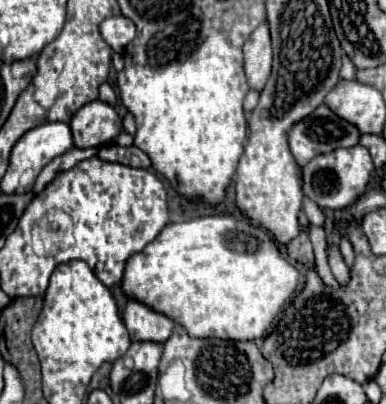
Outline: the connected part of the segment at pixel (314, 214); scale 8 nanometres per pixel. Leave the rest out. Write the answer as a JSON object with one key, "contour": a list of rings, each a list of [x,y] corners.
{"contour":[[[303,196],[303,210],[305,210],[305,214],[307,214],[307,218],[313,226],[323,226],[325,224],[325,212],[313,200],[309,200],[307,196]]]}

